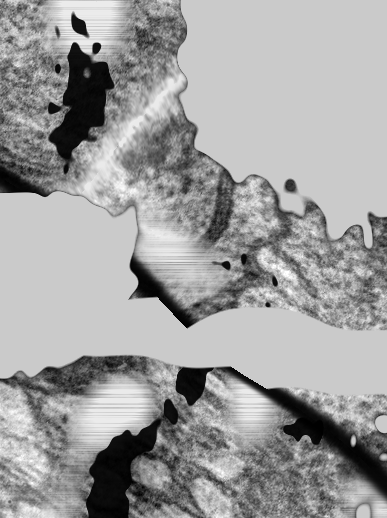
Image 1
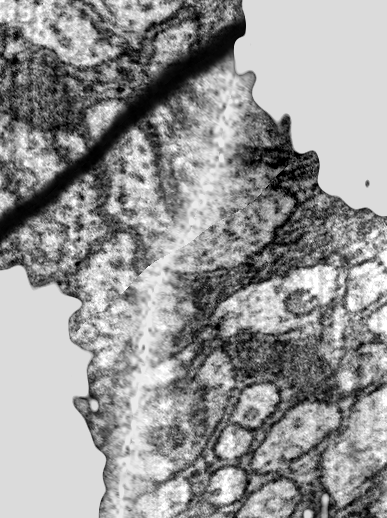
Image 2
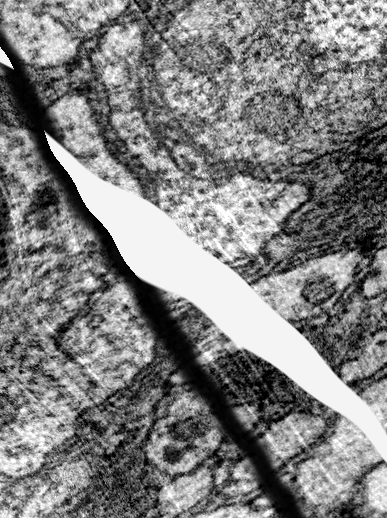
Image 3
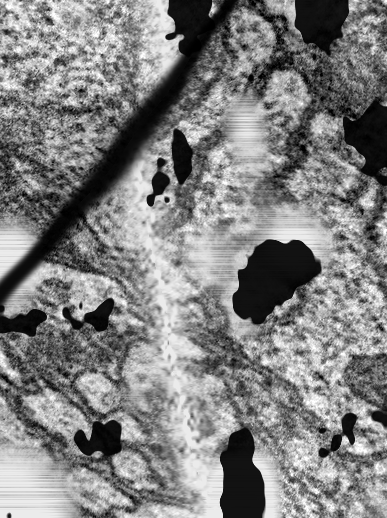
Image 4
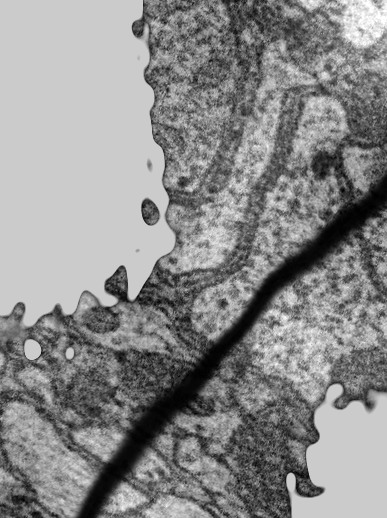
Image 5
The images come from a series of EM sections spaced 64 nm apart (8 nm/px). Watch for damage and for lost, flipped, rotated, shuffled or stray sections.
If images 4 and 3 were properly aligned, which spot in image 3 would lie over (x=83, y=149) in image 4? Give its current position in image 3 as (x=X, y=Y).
(x=336, y=110)

